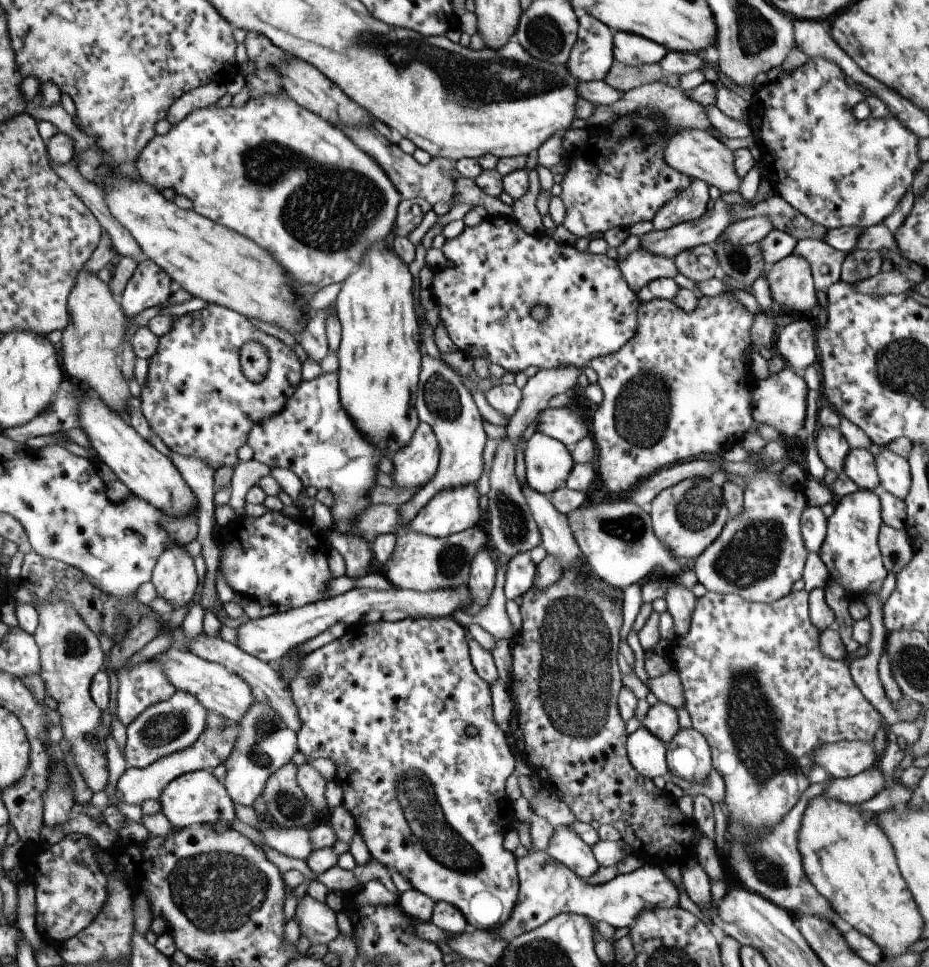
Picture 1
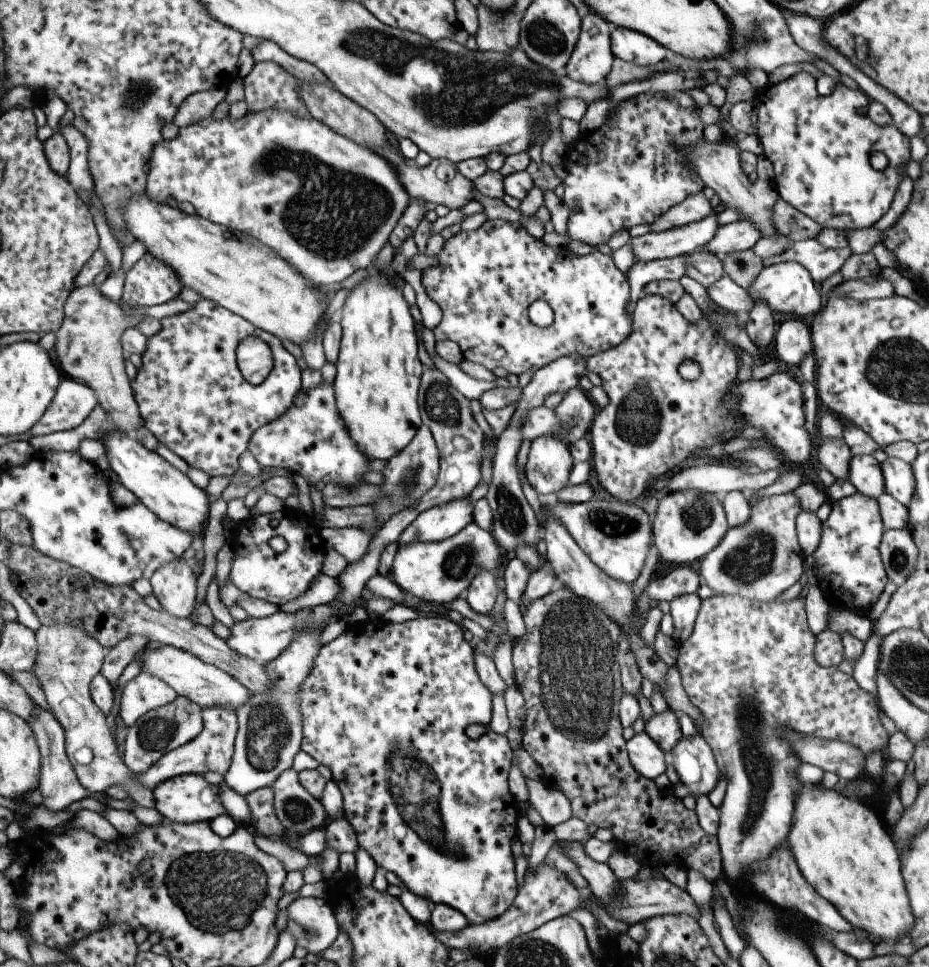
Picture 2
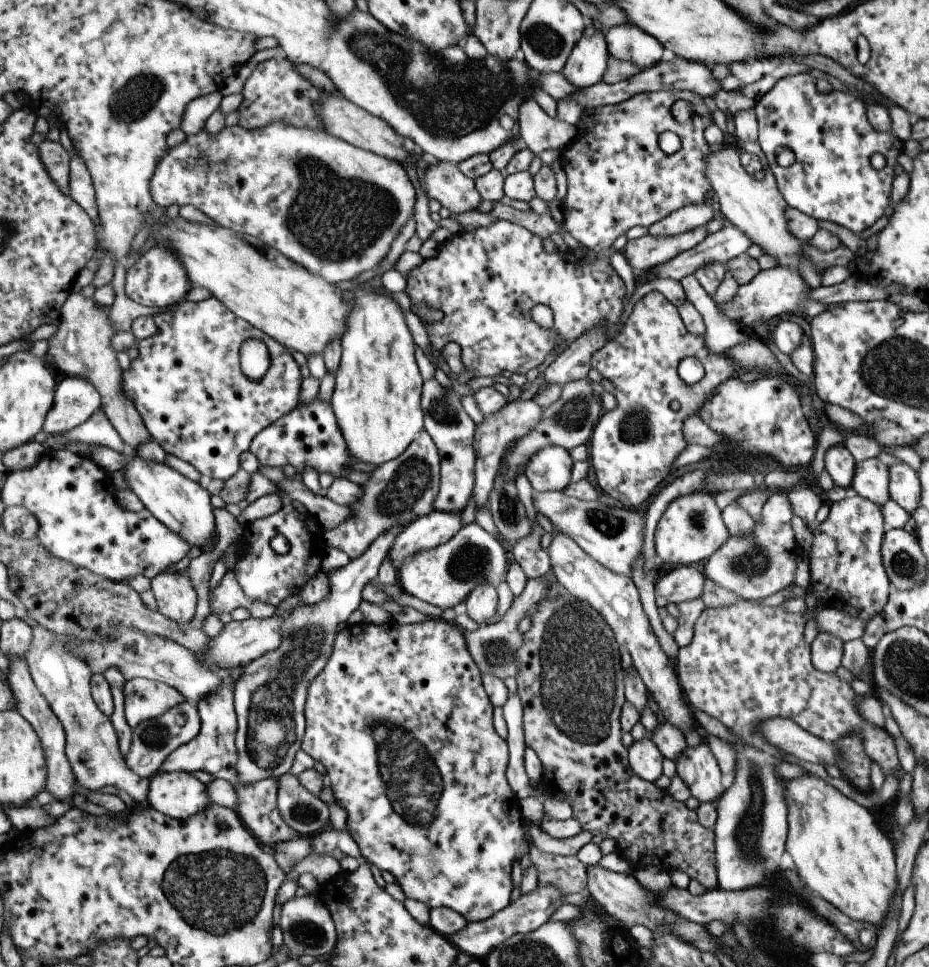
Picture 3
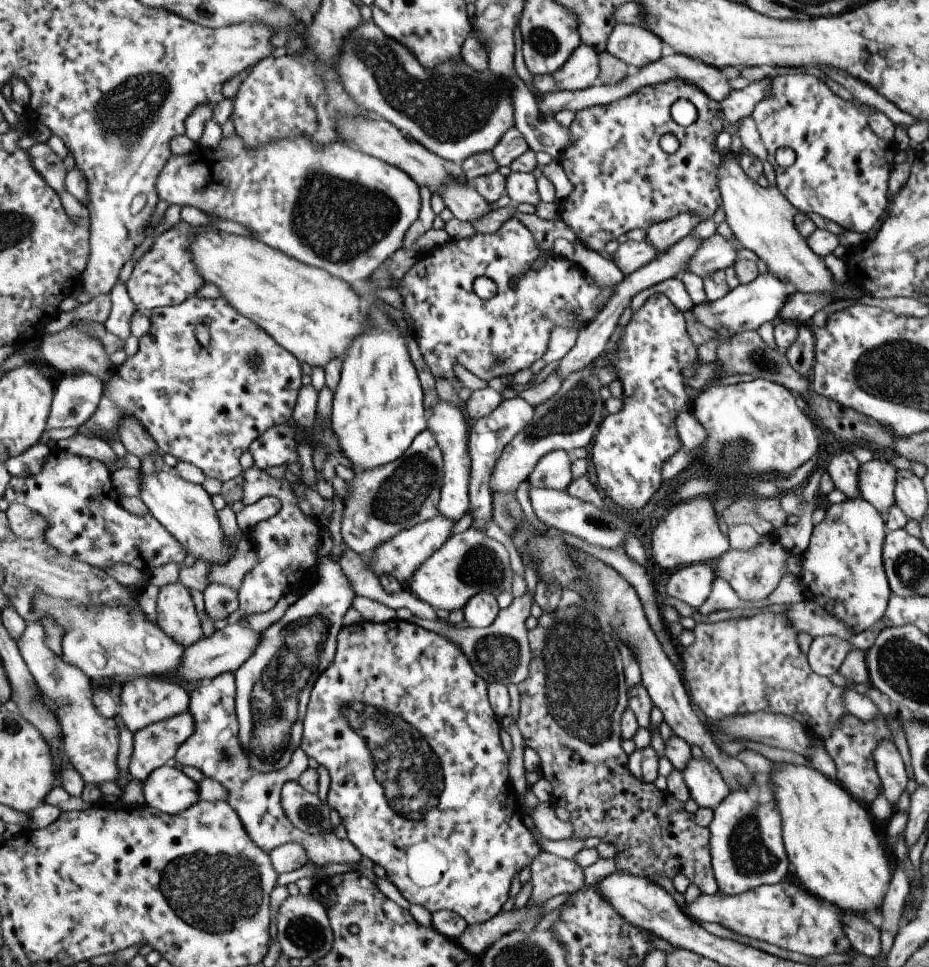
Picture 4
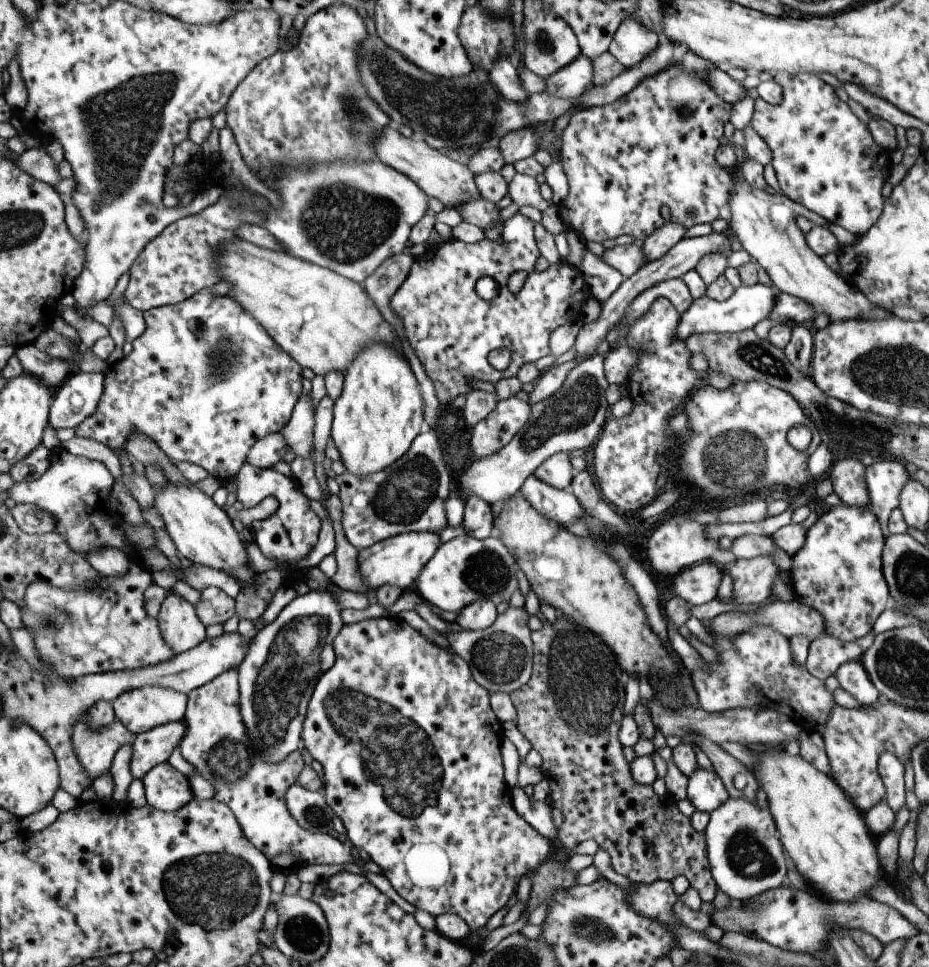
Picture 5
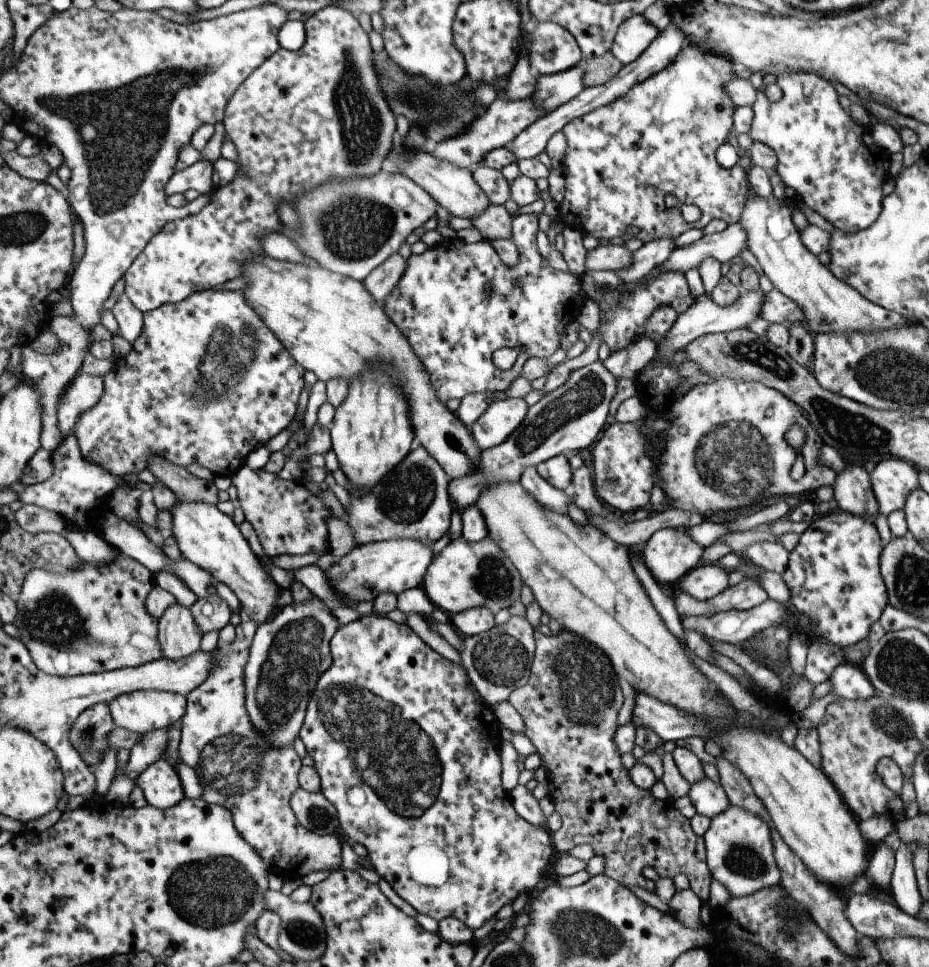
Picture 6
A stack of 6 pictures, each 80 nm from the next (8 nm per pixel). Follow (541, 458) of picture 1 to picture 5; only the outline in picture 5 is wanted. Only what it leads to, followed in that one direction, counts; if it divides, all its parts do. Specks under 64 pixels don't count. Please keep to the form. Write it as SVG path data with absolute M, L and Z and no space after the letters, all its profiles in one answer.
M560 452L549 455L533 472L534 477L556 489L567 488L573 477L570 458Z

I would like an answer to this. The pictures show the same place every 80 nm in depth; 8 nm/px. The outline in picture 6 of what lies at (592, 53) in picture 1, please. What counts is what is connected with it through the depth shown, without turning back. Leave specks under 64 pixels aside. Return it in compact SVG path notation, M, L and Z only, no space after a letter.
M581 63L564 72L539 75L536 79L537 86L528 98L535 98L537 106L541 106L543 110L555 110L584 90L583 69Z

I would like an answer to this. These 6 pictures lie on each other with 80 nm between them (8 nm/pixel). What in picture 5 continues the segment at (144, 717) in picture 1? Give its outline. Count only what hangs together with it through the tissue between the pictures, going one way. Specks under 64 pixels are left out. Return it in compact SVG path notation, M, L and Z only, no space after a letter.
M186 720L164 724L136 735L132 744L130 770L133 778L142 781L151 769L167 762L188 732Z

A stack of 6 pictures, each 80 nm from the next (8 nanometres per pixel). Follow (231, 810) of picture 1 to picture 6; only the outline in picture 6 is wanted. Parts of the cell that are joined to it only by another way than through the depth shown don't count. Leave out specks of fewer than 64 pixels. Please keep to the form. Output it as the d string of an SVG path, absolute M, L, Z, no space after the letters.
M166 758L145 770L134 783L141 786L147 804L161 810L175 808L187 798L177 768Z

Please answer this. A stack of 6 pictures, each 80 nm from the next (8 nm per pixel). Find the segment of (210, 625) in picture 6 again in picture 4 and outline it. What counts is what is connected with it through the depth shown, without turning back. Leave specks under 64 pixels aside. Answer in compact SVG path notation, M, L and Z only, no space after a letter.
M211 583L204 590L206 613L212 620L225 620L240 608L239 591L219 583Z

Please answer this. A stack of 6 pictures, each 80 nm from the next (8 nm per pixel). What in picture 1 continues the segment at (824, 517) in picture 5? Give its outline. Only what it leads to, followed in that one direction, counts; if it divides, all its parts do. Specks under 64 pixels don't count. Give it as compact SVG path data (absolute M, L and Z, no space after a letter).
M857 489L833 502L833 512L826 518L826 533L817 552L827 570L827 578L837 583L850 599L858 599L866 593L879 592L883 579L888 575L883 566L877 537L882 520L880 519L880 502L877 491Z

